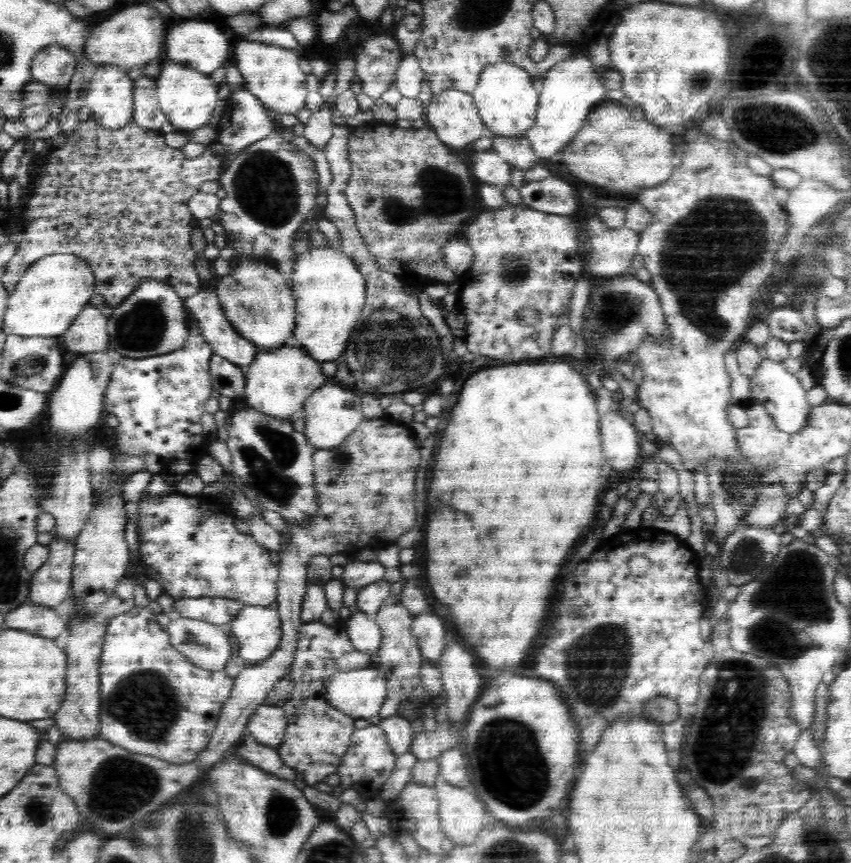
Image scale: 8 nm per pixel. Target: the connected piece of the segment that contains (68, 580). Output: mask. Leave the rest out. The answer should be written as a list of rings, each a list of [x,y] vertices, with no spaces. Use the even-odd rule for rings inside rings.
[[[57,535],[49,543],[47,561],[32,576],[29,601],[36,605],[56,608],[72,594],[75,544]]]

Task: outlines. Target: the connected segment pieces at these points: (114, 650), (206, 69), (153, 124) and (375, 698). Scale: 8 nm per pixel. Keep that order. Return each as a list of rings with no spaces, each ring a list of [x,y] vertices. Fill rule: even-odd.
[[[134,606],[108,623],[102,650],[100,675],[101,712],[98,736],[127,751],[154,756],[172,764],[194,762],[209,745],[234,679],[224,669],[204,670],[192,664],[170,645],[169,634],[157,623],[149,607]]]
[[[184,22],[184,24],[169,24],[164,42],[165,60],[178,62],[202,74],[211,75],[215,70],[224,68],[232,61],[232,50],[228,36],[210,22]]]
[[[144,75],[143,78],[138,78],[134,83],[132,123],[151,131],[160,132],[162,124],[169,120],[157,101],[155,78]]]
[[[378,665],[336,672],[324,685],[328,703],[353,719],[378,715],[386,700],[386,679]]]

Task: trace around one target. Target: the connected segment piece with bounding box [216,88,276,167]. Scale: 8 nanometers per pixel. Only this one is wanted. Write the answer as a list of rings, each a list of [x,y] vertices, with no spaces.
[[[244,89],[231,92],[226,105],[230,106],[230,122],[218,121],[217,141],[226,146],[228,154],[222,155],[225,167],[230,160],[250,144],[266,138],[276,129],[269,110],[254,94]]]

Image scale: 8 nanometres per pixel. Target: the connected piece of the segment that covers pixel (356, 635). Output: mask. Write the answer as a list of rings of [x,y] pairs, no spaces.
[[[359,612],[350,615],[346,623],[345,633],[356,650],[368,655],[374,655],[380,650],[382,633],[374,617]]]

